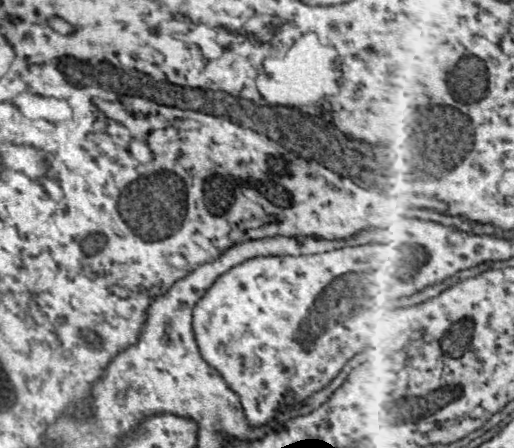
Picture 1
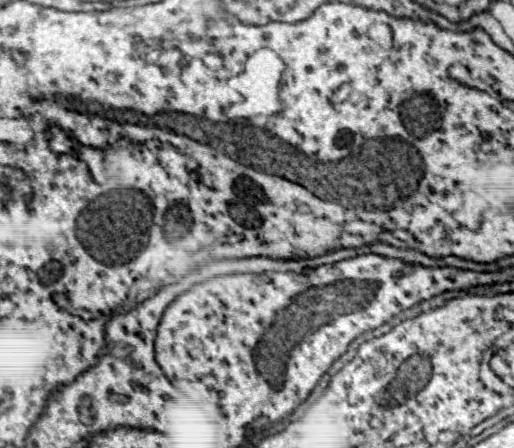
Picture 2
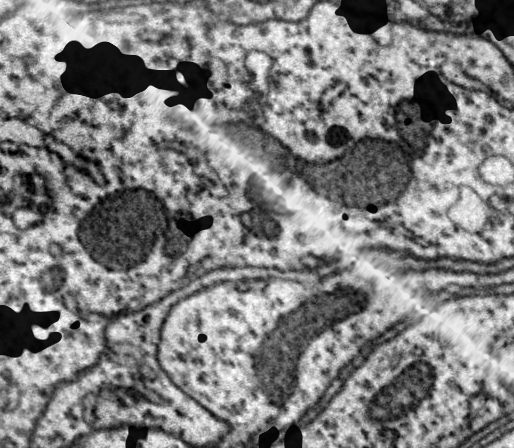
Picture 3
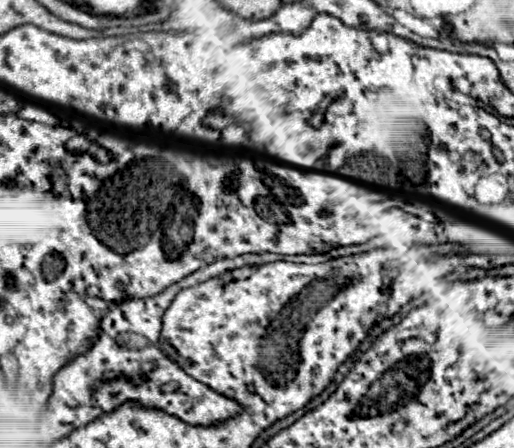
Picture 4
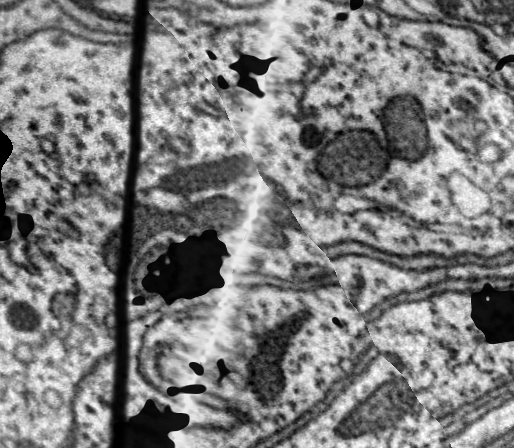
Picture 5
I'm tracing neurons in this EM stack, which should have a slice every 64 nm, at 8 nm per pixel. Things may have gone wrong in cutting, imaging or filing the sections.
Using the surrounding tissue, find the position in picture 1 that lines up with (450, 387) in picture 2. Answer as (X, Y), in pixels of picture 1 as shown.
(486, 361)

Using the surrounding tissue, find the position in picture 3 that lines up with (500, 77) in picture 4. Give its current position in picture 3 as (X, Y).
(503, 64)

